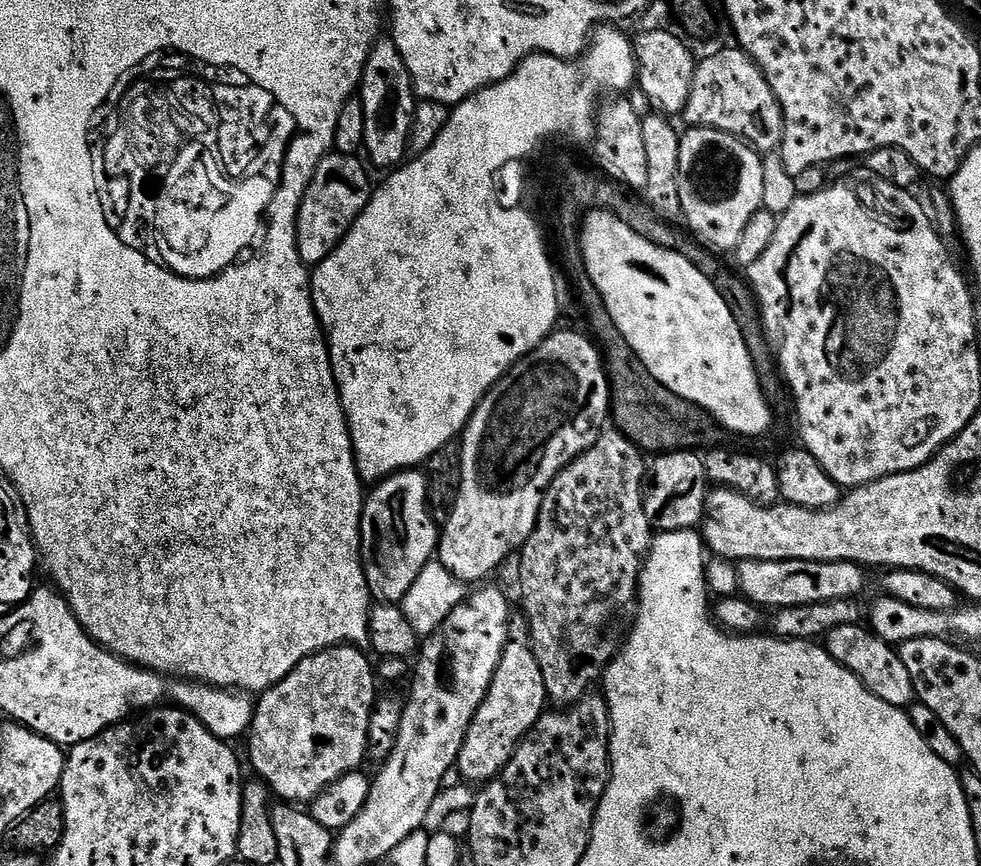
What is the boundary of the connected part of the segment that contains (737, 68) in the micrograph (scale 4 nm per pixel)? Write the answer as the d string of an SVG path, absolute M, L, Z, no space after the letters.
M731 47L697 63L692 93L683 110L682 120L688 126L699 125L729 132L761 154L775 153L783 142L783 106L756 61L751 60L743 48Z

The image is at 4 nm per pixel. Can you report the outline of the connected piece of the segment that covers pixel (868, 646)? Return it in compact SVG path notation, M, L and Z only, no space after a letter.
M852 624L839 625L833 629L826 636L828 653L842 666L849 668L874 695L882 698L882 702L890 702L890 706L895 708L907 709L908 703L918 696L918 684L914 679L913 669L904 665L904 660L893 645L877 636L875 631L865 628L860 624Z

